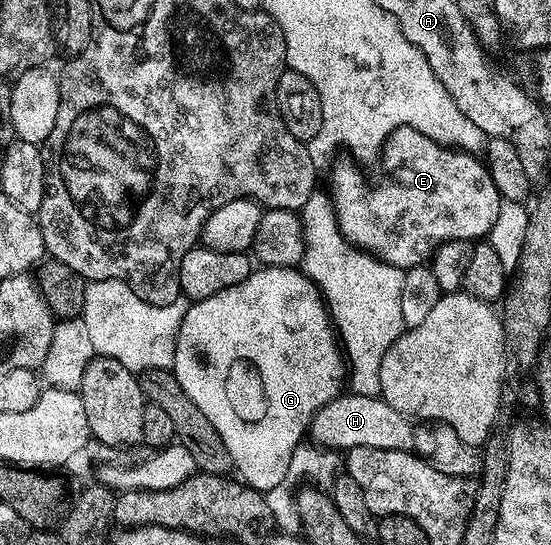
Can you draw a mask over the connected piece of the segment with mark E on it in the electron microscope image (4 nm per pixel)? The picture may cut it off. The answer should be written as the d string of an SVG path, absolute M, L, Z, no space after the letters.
M410 126L399 128L385 143L385 166L393 170L393 190L368 190L353 170L338 172L331 197L337 214L338 228L347 241L374 252L384 261L407 271L412 266L424 266L433 257L437 247L445 242L484 239L492 230L503 201L495 180L480 157L466 154L464 150L431 140L423 132Z

